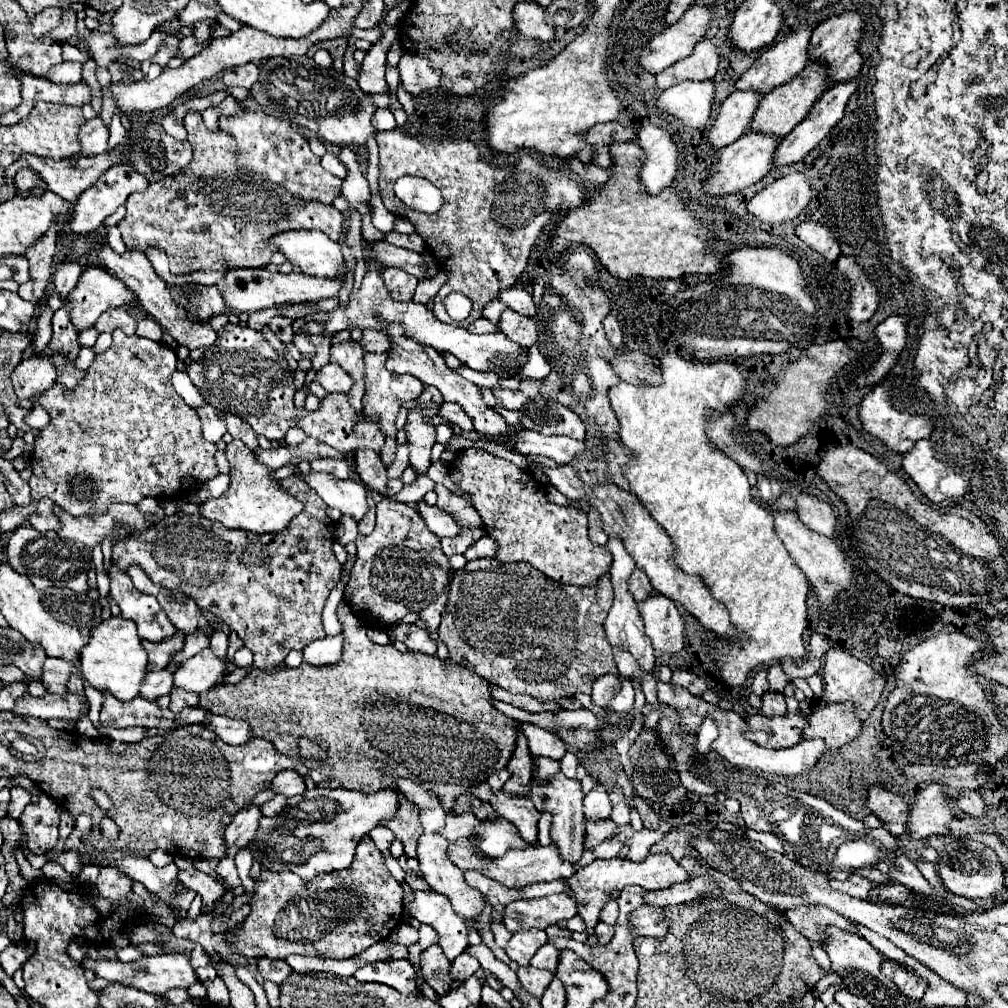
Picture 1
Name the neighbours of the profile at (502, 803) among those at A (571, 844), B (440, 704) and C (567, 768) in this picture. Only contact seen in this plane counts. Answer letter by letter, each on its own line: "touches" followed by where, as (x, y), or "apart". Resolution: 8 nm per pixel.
A: touches (534, 804)
B: touches (475, 784)
C: apart

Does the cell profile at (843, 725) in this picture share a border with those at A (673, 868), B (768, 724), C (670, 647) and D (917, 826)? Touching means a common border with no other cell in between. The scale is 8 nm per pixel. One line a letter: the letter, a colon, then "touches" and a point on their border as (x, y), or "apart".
A: apart
B: touches (804, 728)
C: apart
D: apart

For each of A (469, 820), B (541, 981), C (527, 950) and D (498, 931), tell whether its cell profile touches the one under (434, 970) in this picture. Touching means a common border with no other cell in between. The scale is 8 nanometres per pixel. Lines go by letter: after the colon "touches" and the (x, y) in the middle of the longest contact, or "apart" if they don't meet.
A: apart
B: apart
C: apart
D: apart

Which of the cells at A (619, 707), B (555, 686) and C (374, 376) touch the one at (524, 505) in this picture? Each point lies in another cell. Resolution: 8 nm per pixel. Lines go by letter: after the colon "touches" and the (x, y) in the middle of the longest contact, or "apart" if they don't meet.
A: apart
B: touches (547, 575)
C: apart

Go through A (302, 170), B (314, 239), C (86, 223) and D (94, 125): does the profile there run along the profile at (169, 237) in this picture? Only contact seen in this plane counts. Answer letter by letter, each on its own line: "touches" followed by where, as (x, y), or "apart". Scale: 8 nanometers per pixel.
A: touches (265, 177)
B: touches (300, 229)
C: touches (134, 192)
D: apart

